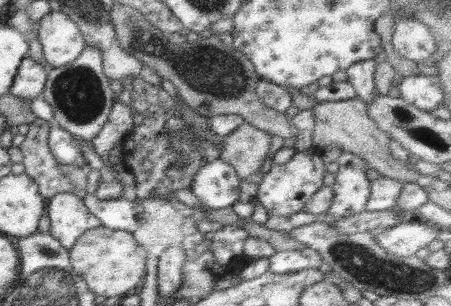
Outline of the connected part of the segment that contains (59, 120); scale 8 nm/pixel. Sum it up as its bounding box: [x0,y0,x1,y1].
[41,46,116,145]

